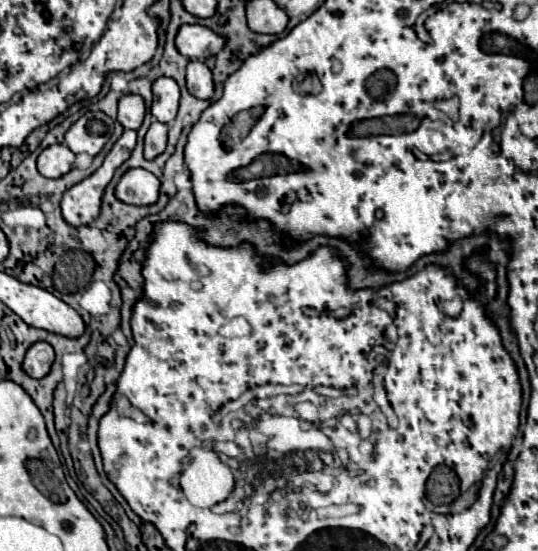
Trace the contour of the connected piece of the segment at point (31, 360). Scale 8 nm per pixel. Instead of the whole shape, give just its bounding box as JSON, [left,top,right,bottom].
[23,343,55,379]

